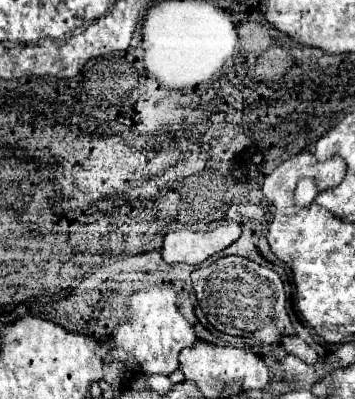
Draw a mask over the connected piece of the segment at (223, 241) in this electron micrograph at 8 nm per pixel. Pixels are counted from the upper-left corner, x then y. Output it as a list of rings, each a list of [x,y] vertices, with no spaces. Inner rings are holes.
[[[218,222],[212,230],[176,230],[164,236],[162,258],[164,262],[200,264],[214,252],[230,246],[240,238],[242,230],[238,222]]]

